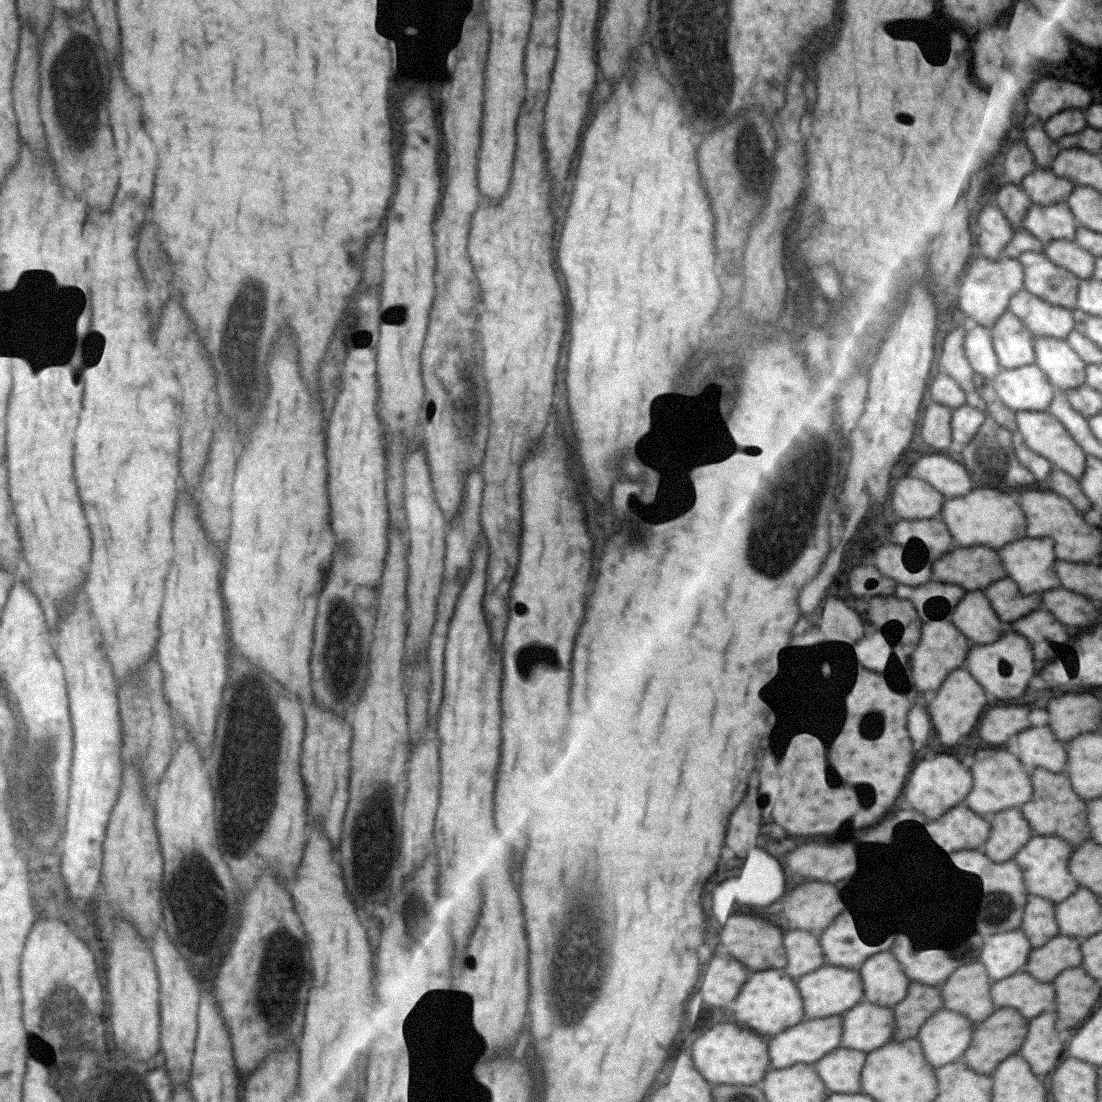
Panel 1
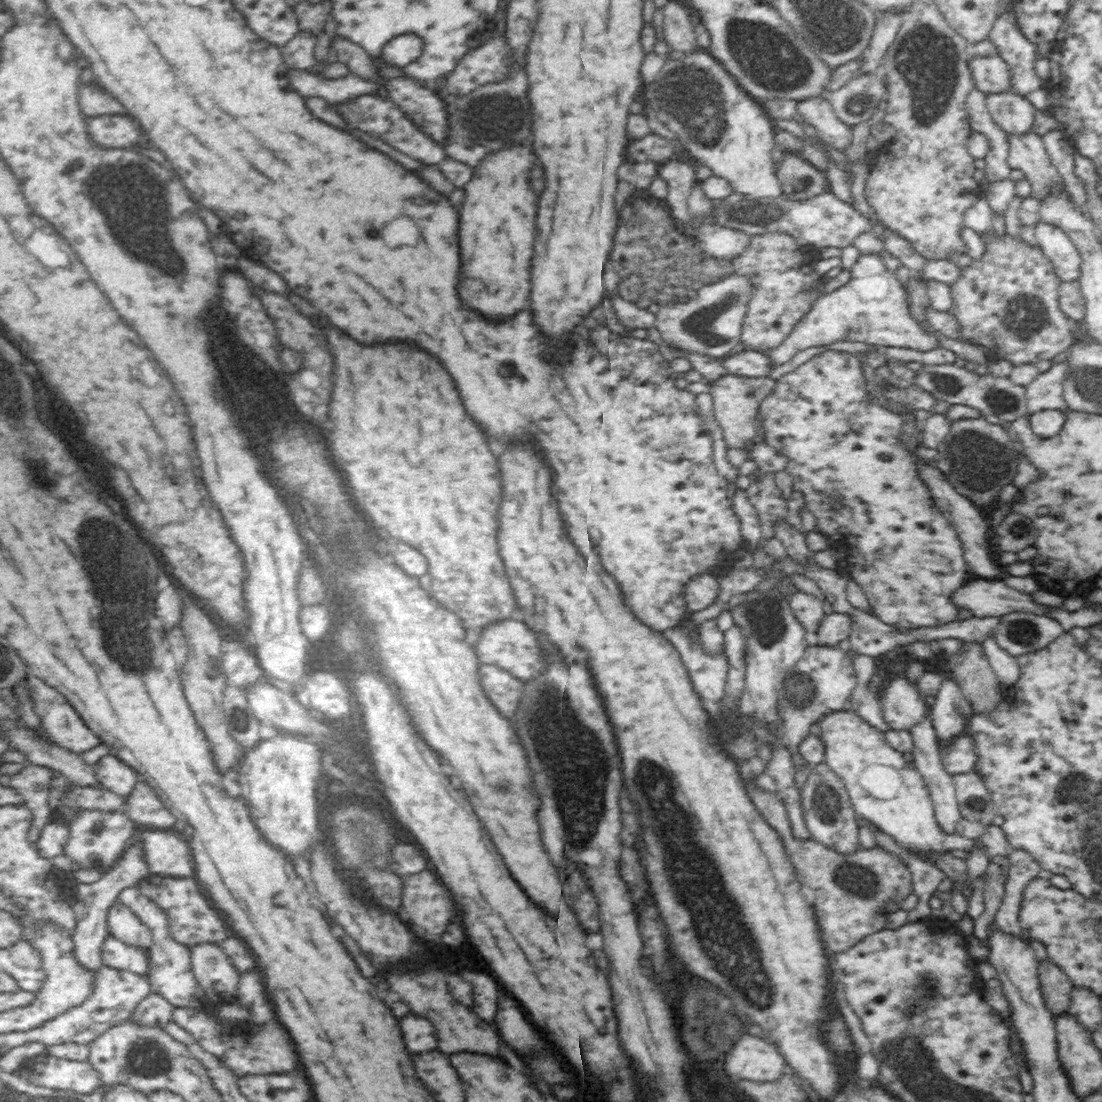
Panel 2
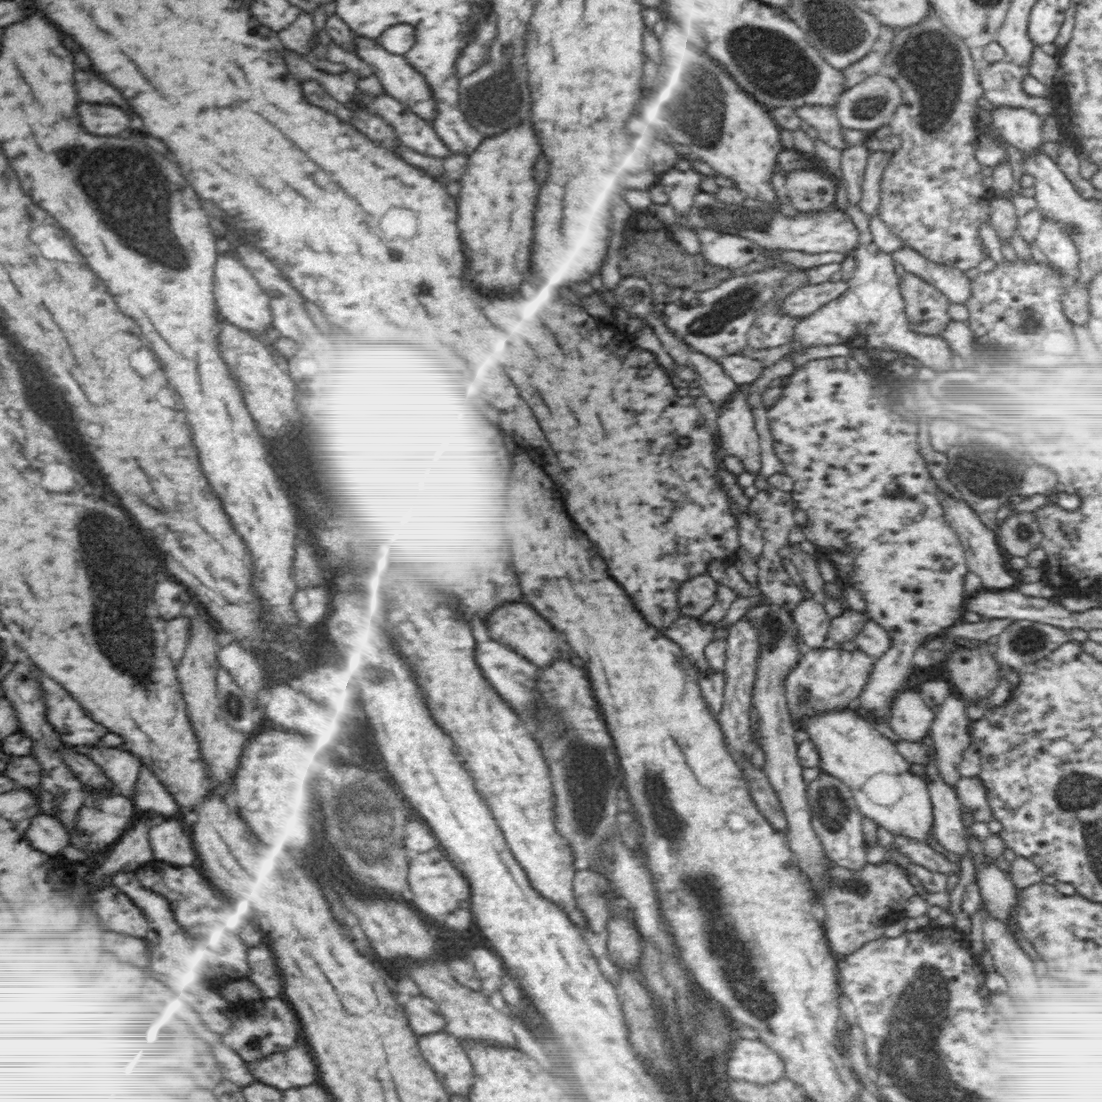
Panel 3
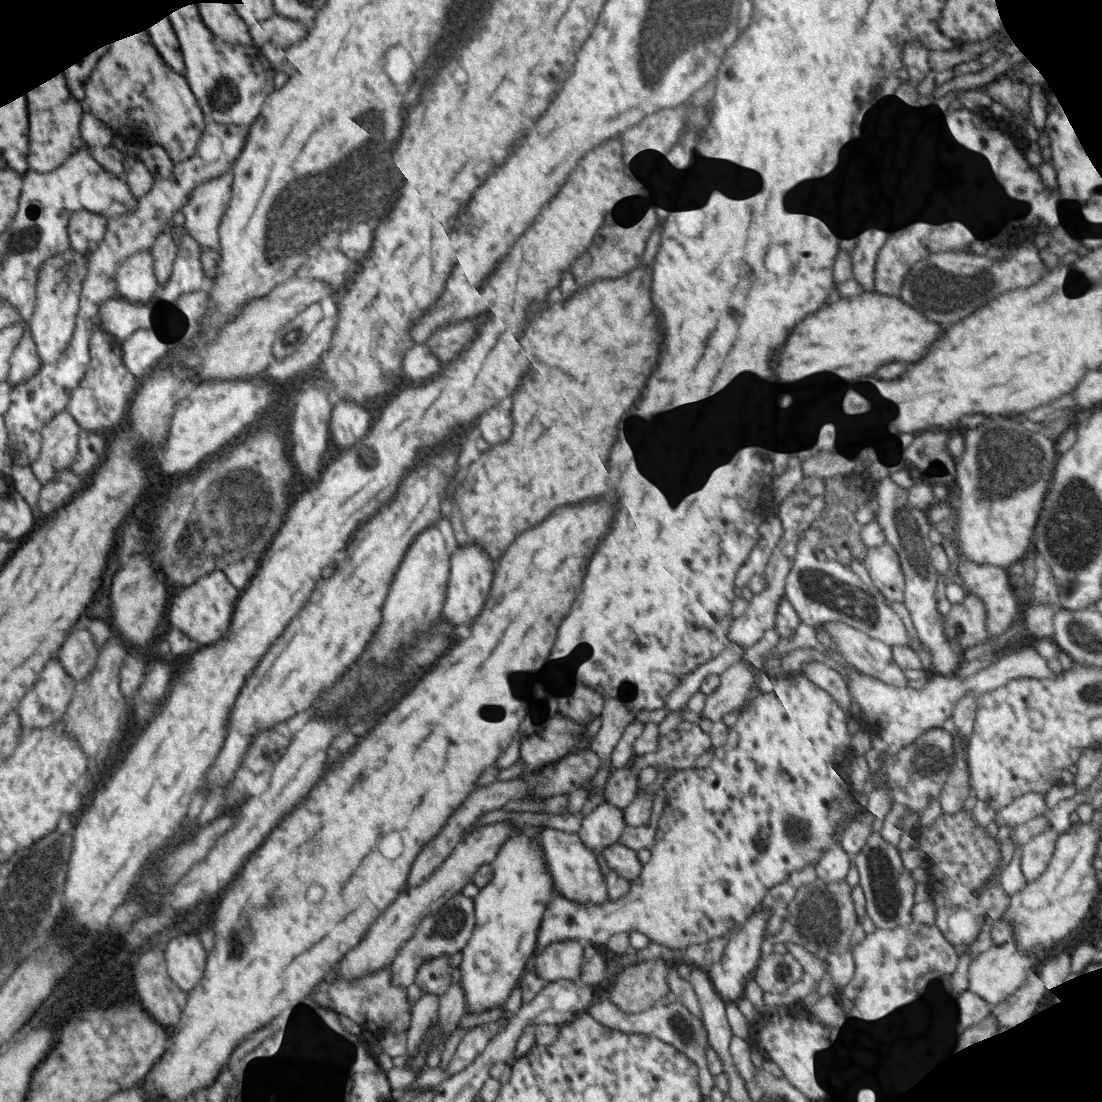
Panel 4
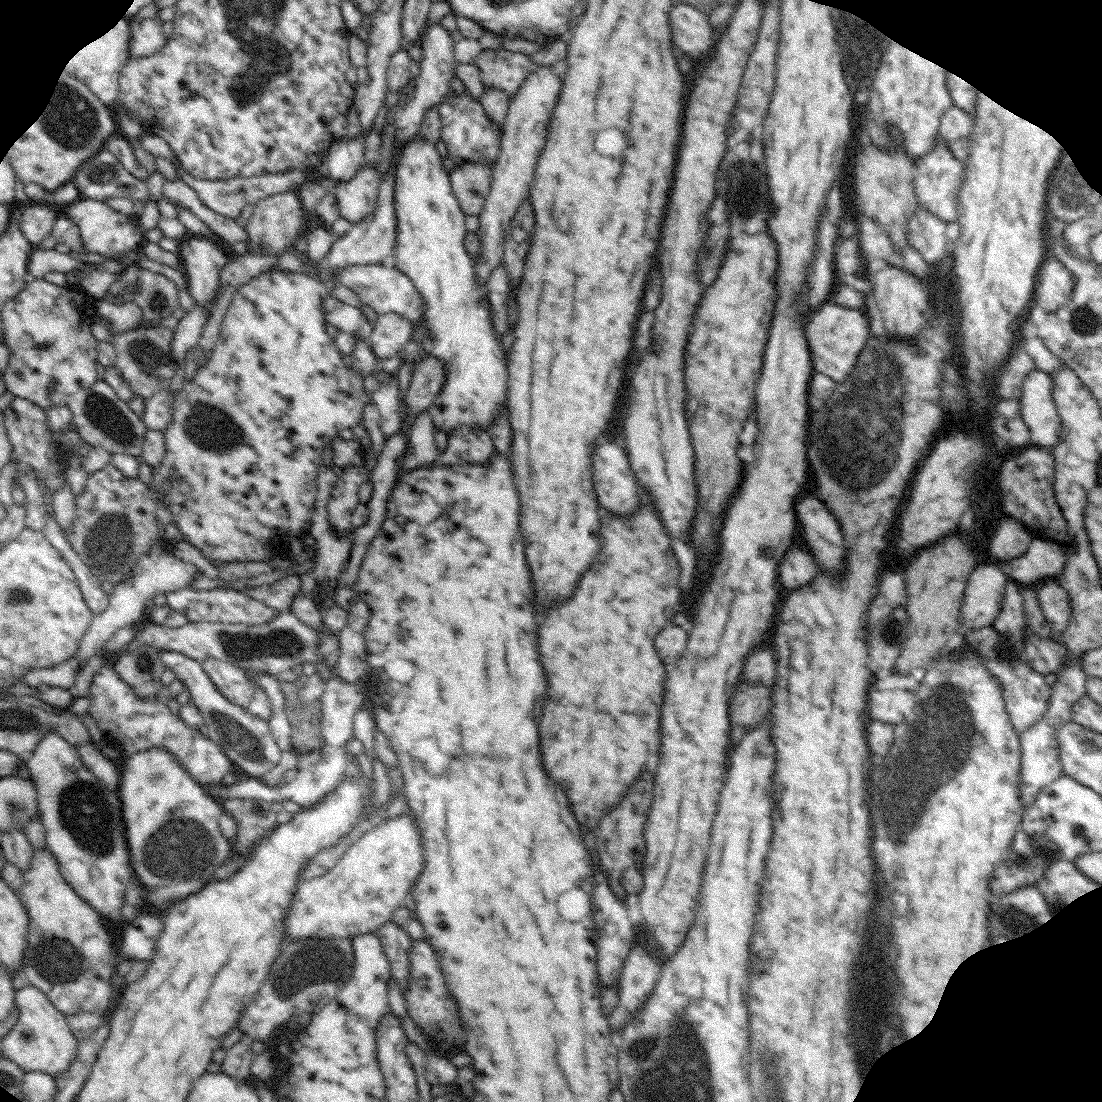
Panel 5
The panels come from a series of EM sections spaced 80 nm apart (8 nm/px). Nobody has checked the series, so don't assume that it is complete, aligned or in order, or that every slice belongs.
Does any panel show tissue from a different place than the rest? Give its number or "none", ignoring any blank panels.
1

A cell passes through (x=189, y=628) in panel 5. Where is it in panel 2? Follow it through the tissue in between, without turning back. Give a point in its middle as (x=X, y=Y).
(x=712, y=325)

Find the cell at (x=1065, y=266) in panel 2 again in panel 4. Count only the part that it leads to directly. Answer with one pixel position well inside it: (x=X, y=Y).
(x=1037, y=853)

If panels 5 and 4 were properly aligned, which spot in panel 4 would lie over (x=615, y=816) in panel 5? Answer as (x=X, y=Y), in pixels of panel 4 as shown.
(x=612, y=277)

